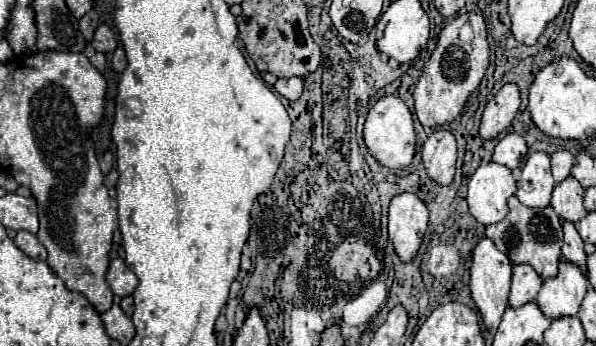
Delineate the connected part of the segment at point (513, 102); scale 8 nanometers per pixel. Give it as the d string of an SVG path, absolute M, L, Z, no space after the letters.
M503 85L497 95L491 97L491 101L485 105L481 125L479 125L479 137L481 139L495 139L501 131L505 131L515 113L519 111L521 97L517 85Z

